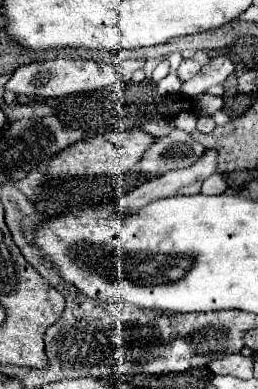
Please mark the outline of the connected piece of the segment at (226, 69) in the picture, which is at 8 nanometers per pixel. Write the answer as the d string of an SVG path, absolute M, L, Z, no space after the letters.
M215 57L207 65L203 65L201 71L193 79L185 81L181 91L189 97L203 95L203 93L207 93L209 87L221 85L233 71L235 71L235 65L229 57Z

